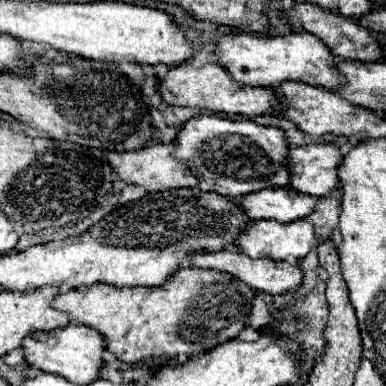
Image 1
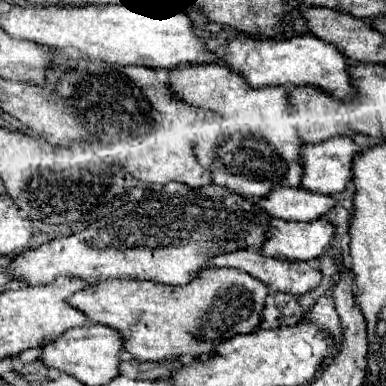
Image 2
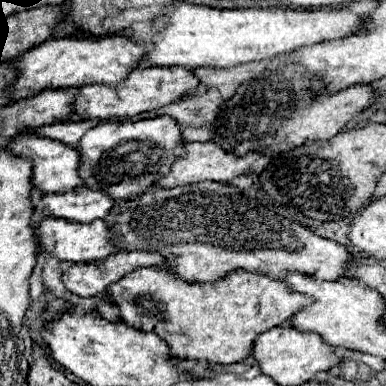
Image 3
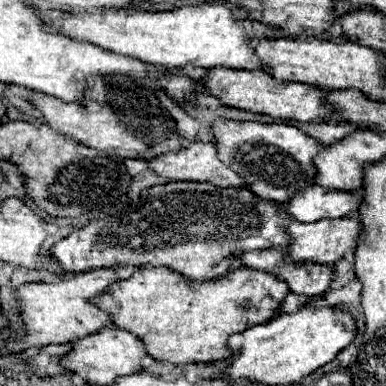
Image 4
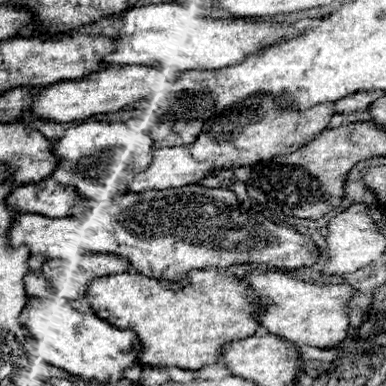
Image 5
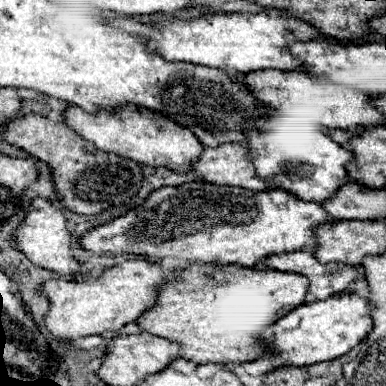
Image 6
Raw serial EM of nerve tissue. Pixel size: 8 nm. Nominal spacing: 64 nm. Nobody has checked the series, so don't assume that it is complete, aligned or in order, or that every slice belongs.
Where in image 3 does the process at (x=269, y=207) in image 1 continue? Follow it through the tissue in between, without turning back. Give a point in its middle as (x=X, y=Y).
(x=81, y=205)

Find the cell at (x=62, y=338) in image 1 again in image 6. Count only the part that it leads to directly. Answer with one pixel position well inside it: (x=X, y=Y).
(x=128, y=359)

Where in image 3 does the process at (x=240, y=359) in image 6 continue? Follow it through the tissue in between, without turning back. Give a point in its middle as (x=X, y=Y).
(x=217, y=322)

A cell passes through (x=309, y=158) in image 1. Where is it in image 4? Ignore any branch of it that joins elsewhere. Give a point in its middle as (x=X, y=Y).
(x=340, y=166)

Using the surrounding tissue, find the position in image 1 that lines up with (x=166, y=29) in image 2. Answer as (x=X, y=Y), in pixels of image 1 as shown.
(x=171, y=28)

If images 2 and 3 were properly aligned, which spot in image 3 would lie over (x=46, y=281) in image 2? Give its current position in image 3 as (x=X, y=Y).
(x=344, y=282)

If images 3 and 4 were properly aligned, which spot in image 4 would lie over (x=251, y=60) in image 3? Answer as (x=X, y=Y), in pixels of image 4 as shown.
(x=134, y=60)

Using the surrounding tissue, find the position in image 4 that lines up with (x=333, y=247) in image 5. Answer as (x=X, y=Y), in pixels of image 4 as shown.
(x=50, y=243)

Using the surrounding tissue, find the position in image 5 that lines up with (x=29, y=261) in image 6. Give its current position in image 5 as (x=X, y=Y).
(x=354, y=265)

